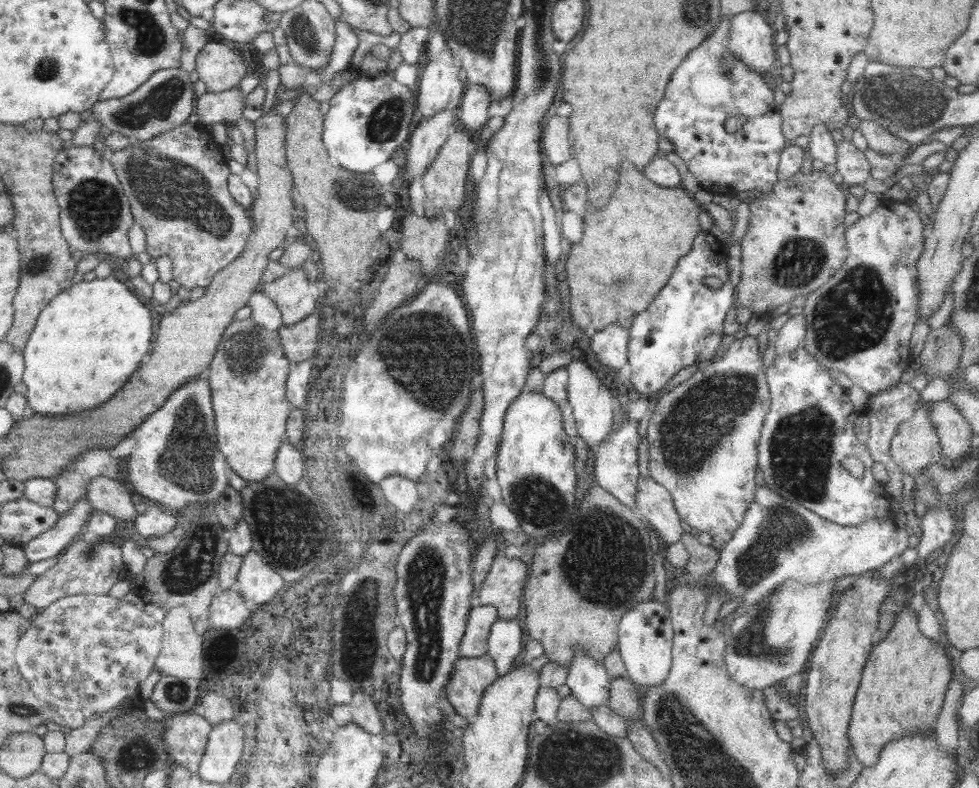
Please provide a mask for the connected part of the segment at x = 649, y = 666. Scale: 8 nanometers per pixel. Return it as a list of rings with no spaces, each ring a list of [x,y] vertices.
[[[652,597],[633,606],[620,619],[617,628],[617,650],[629,678],[636,686],[655,687],[667,679],[672,666],[673,626],[667,605]]]

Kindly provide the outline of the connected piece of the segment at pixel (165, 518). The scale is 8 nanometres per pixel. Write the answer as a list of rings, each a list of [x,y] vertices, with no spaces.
[[[159,504],[147,505],[134,520],[135,531],[146,540],[170,533],[178,525],[178,516]]]

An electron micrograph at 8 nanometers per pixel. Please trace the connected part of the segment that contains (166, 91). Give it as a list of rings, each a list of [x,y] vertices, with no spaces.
[[[168,68],[154,72],[148,81],[141,84],[136,90],[133,90],[131,94],[128,94],[128,96],[124,96],[124,98],[99,100],[94,104],[91,114],[101,122],[104,128],[108,128],[112,133],[123,134],[132,141],[136,140],[141,143],[146,139],[150,140],[156,135],[172,130],[179,124],[186,123],[187,118],[194,113],[196,99],[193,82],[190,80],[190,74],[186,70],[181,70],[181,68]]]

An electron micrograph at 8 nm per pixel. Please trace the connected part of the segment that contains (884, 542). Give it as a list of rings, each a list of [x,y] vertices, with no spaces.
[[[756,485],[754,500],[744,514],[742,525],[734,532],[732,539],[724,544],[724,548],[718,551],[719,558],[711,580],[722,588],[722,592],[728,593],[730,600],[740,598],[743,600],[741,605],[748,604],[752,608],[789,580],[798,584],[822,584],[847,576],[878,572],[892,558],[904,553],[909,546],[909,535],[910,531],[901,522],[892,520],[870,520],[856,527],[840,526],[818,517],[807,508],[796,506],[767,486]]]

